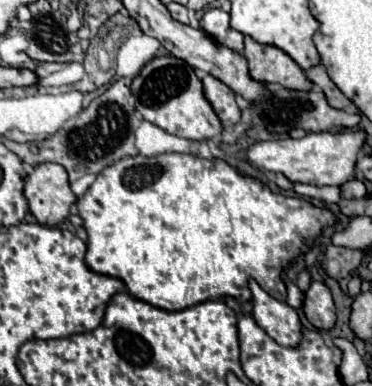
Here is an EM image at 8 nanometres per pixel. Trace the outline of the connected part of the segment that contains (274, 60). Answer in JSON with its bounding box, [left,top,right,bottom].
[243,36,313,90]

